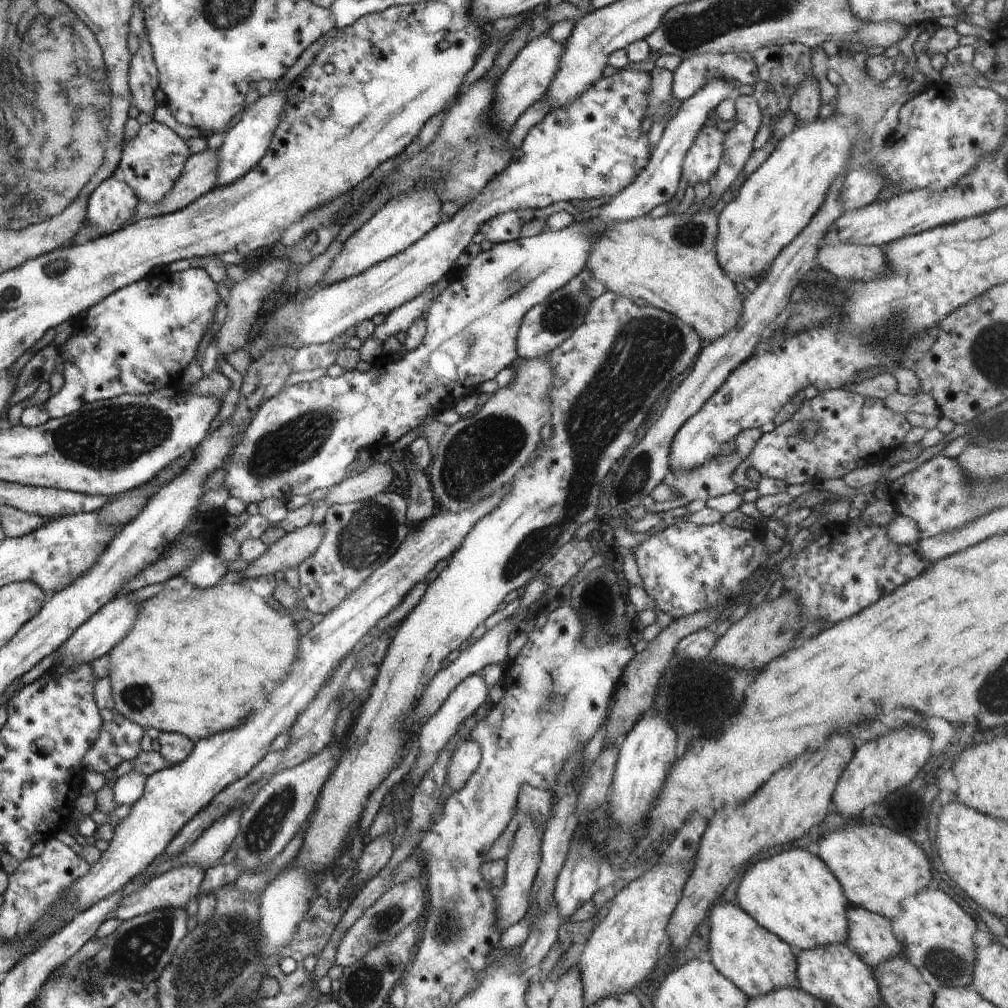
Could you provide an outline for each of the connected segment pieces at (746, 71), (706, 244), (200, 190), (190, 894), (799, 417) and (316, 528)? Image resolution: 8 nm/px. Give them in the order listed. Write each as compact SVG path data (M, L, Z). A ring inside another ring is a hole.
M739 52L738 54L695 54L692 58L683 60L673 71L672 94L681 101L688 100L712 78L724 78L726 82L732 82L732 86L739 89L744 84L748 84L748 86L755 85L759 80L759 71L756 64L754 64L753 55L748 54L748 52Z
M711 207L694 214L690 214L688 210L681 214L668 212L657 218L646 214L628 222L612 224L600 236L596 236L585 270L614 294L631 299L642 298L648 305L673 314L686 326L696 330L702 344L710 344L736 328L744 304L744 297L736 290L732 279L724 274L716 258L718 217L714 207Z
M207 148L200 153L190 155L180 178L176 180L174 188L164 198L164 202L158 202L158 204L139 202L136 216L132 221L138 222L144 218L176 212L215 189L216 180L218 180L216 154L218 154L218 149Z
M180 866L180 868L174 868L162 876L156 876L148 884L139 888L138 892L126 896L120 902L120 906L114 910L114 917L125 921L161 908L174 908L174 910L184 912L190 900L195 896L198 897L205 872L204 868L200 868L200 866Z
M842 388L811 392L800 405L800 409L792 414L788 421L775 426L771 432L764 433L756 442L750 456L739 463L732 474L732 482L736 482L737 487L742 486L747 491L757 488L757 483L752 482L746 475L749 468L754 468L762 477L782 480L787 485L804 484L804 482L816 484L816 482L824 482L824 480L832 480L832 478L843 478L855 468L870 466L887 459L890 452L898 449L904 443L904 436L912 428L906 420L906 416L890 410L884 404L884 400L860 396L856 392ZM806 420L814 420L818 424L818 432L812 440L806 440L802 434Z
M310 522L302 528L286 533L272 543L268 550L258 556L254 562L248 563L248 568L243 573L243 584L246 584L248 579L298 568L303 560L318 550L318 546L322 544L322 538L324 538L322 523Z

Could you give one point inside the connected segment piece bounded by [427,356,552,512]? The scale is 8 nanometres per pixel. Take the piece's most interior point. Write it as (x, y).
(476, 457)

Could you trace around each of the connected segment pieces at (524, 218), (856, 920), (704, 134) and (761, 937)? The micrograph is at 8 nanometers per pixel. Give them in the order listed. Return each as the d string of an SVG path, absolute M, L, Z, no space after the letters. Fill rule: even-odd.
M515 210L506 214L497 214L484 226L480 226L479 232L492 244L510 242L520 237L520 230L532 217L532 210Z
M851 905L846 910L846 918L849 926L847 945L870 968L902 955L890 919Z
M714 123L700 130L682 162L682 176L687 186L702 184L716 174L724 156L724 138L726 133L718 130Z
M721 899L711 906L708 917L711 963L748 998L764 996L780 988L800 988L796 974L796 951L776 934L760 926L738 904Z

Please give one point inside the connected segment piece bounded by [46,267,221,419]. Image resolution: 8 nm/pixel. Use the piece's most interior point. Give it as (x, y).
(139, 340)

